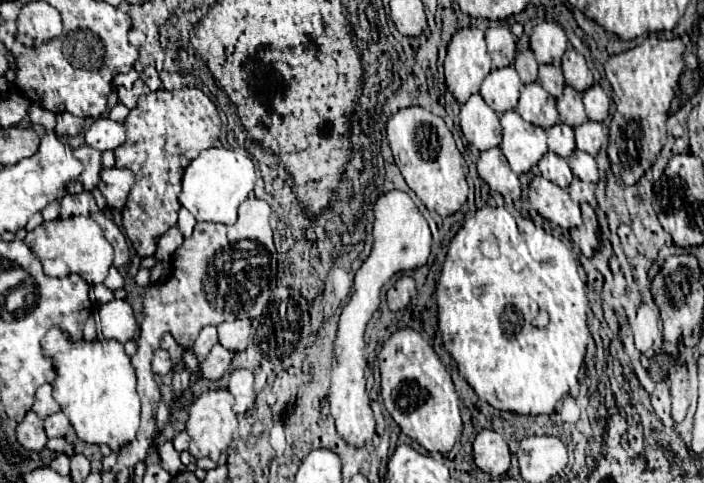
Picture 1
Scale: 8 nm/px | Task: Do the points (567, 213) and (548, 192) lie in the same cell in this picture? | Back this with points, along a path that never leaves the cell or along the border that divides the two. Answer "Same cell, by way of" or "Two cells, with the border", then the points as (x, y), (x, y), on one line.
Same cell, by way of (566, 213)

